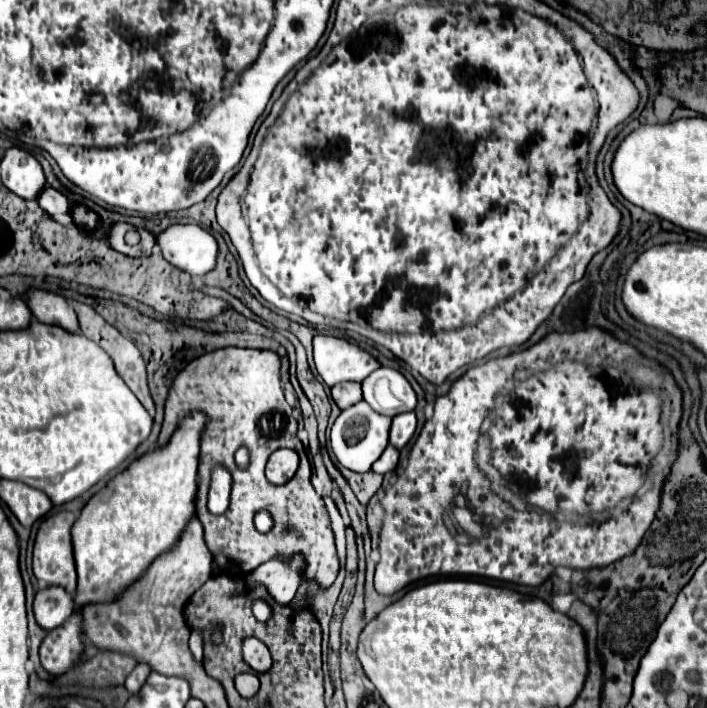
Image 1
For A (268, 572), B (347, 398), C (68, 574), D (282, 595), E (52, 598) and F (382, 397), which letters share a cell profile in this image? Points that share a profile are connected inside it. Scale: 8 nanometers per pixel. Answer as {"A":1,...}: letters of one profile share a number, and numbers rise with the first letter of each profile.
{"A":1,"B":2,"C":3,"D":1,"E":4,"F":5}

